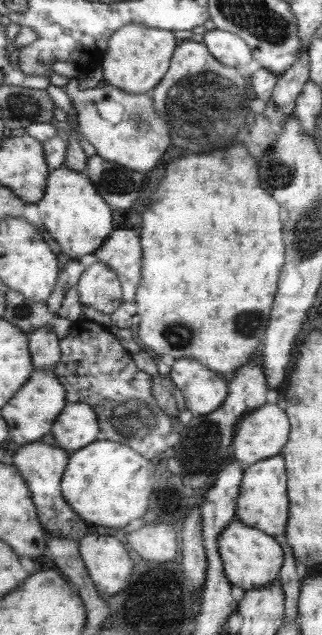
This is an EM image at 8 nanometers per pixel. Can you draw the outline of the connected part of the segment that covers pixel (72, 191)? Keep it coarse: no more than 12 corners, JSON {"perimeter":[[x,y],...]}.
{"perimeter":[[50,170],[36,205],[74,261],[114,231],[113,208],[84,173]]}

